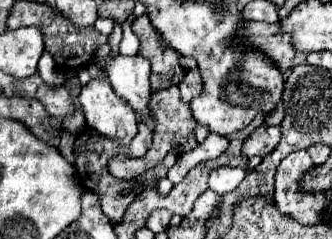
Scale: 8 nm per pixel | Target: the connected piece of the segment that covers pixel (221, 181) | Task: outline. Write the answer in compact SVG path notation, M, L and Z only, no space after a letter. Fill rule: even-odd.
M218 167L210 173L210 179L208 179L208 187L218 193L218 195L224 195L224 193L230 193L234 191L242 179L246 177L246 171L244 169L234 169L234 167Z

